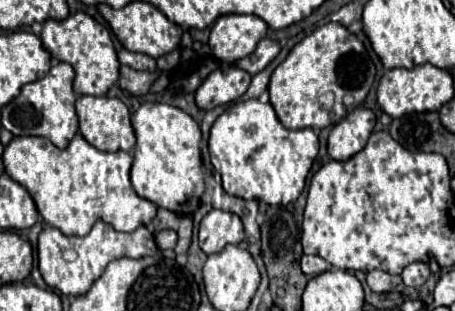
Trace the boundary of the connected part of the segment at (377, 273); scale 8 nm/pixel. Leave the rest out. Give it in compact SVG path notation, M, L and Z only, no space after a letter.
M371 270L367 274L367 284L373 292L390 292L401 283L400 275L390 275L383 270Z

